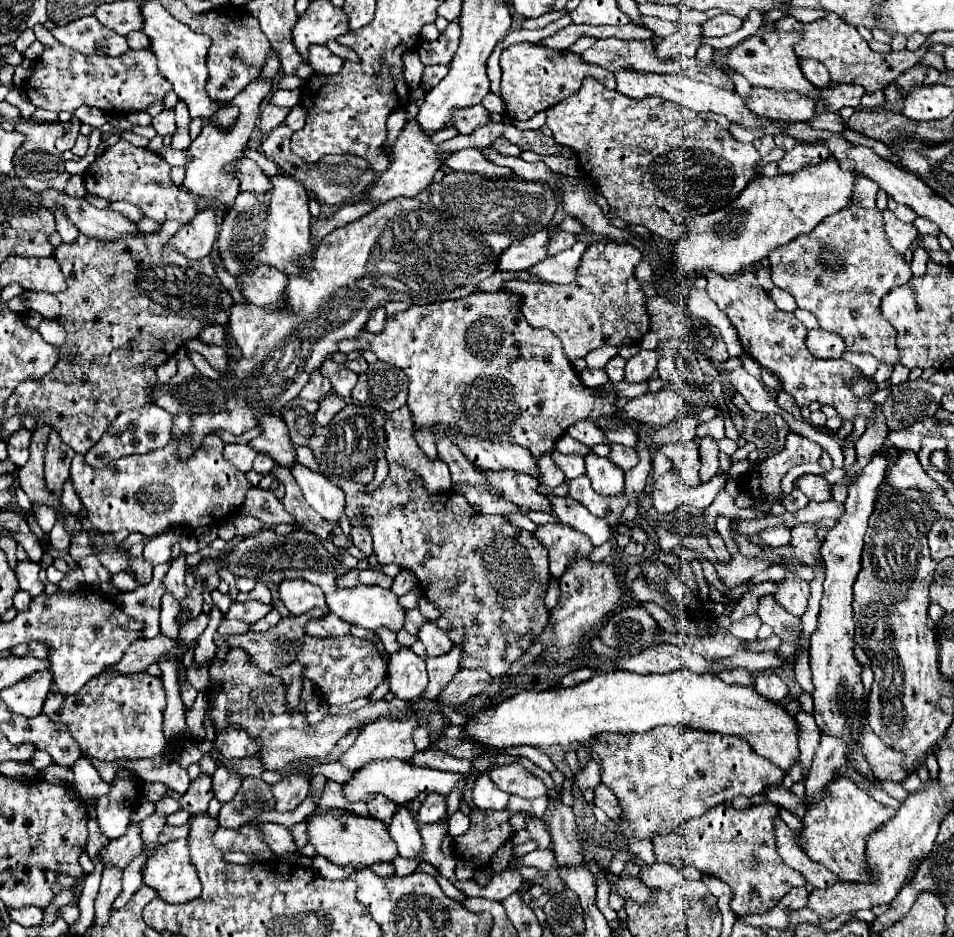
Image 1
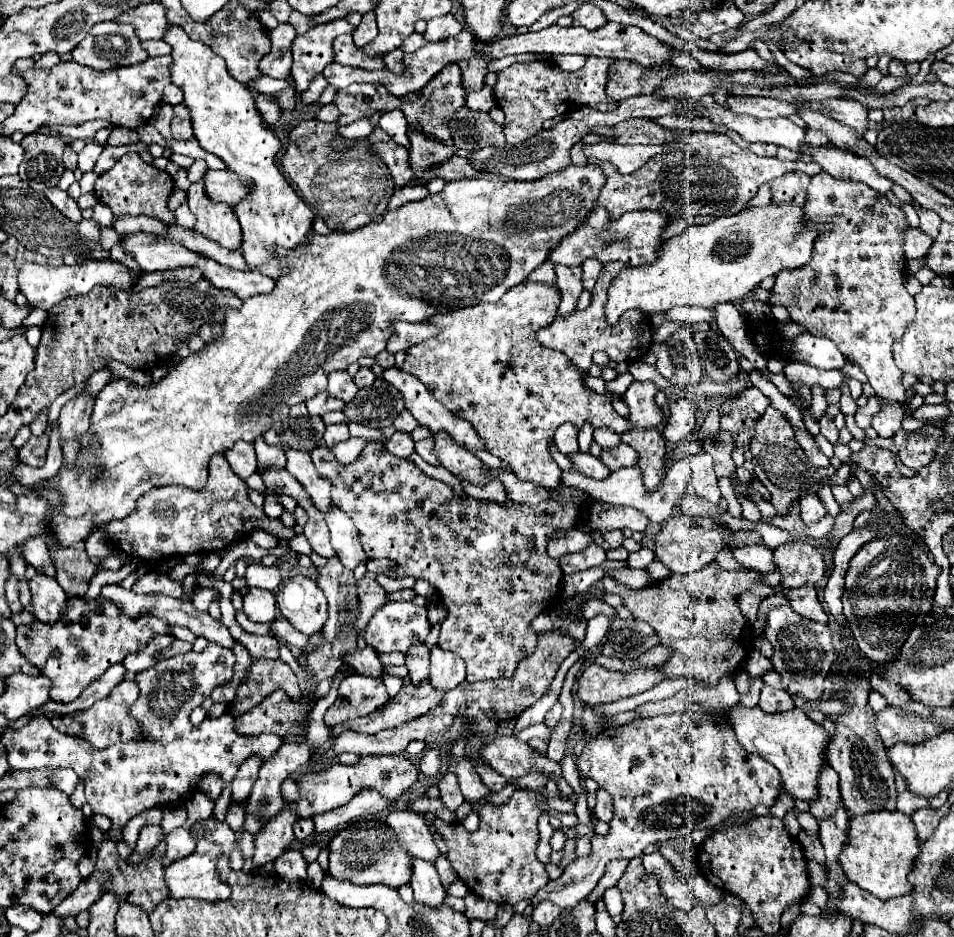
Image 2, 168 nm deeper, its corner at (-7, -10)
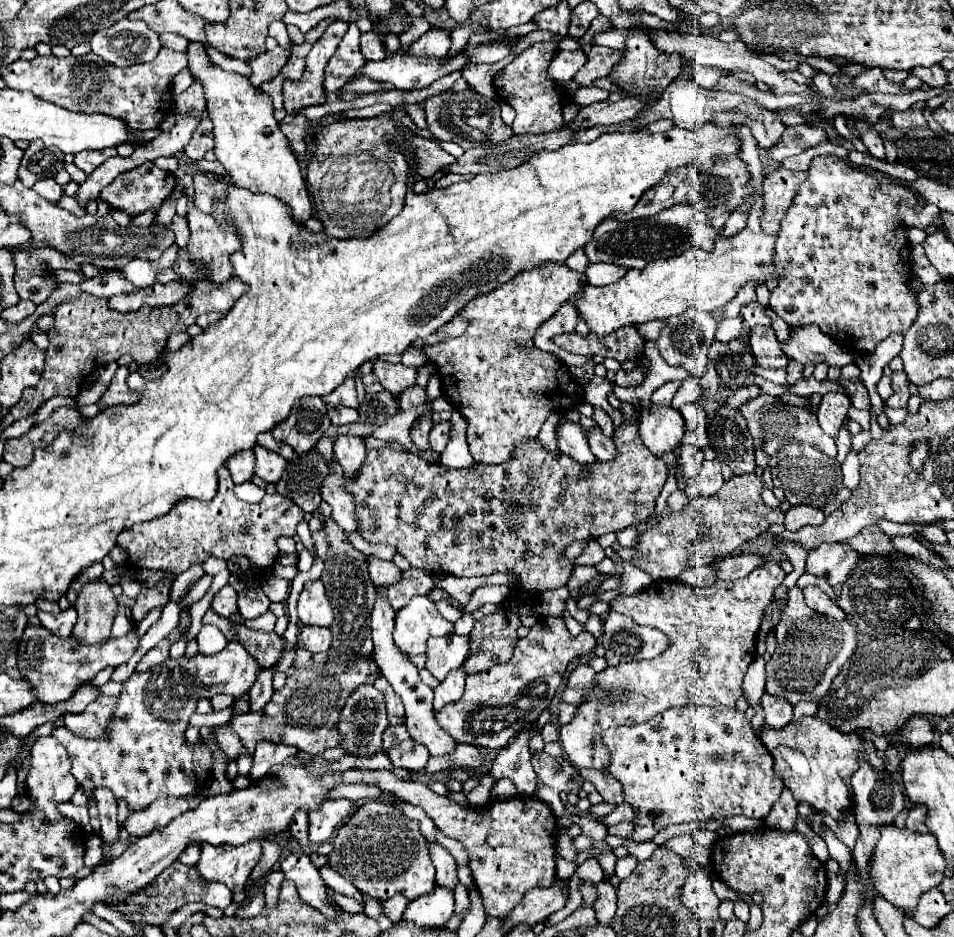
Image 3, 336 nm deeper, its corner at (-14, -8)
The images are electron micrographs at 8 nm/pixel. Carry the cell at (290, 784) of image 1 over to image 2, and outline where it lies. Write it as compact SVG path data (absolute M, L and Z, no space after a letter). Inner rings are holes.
M284 809L280 811L272 823L268 823L264 827L264 831L256 837L256 851L254 851L254 863L256 865L264 865L268 861L274 861L276 857L280 857L284 851L290 849L294 837L294 823L296 823L296 815L292 815L292 811Z

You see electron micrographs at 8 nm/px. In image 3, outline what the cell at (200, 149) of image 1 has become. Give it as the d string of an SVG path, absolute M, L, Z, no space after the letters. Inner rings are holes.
M195 207L187 215L187 221L191 227L191 241L187 245L191 261L199 261L199 265L203 265L199 273L207 273L211 283L225 283L233 275L229 257L241 249L235 229L221 229L211 215L205 215Z

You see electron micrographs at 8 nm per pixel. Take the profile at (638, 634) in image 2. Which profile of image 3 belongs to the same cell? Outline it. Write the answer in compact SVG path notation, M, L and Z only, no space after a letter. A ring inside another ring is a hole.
M609 611L603 621L601 645L605 647L607 665L615 667L619 663L659 657L667 649L669 639L659 629L637 625L629 617Z

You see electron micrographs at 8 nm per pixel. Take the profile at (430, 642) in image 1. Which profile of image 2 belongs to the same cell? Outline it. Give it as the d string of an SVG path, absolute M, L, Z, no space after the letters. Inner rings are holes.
M438 645L432 647L430 655L430 681L438 689L454 689L458 687L466 677L464 661L458 655L452 655L450 651L440 649Z

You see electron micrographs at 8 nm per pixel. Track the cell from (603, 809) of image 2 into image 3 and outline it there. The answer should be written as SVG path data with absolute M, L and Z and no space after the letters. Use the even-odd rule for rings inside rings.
M581 769L579 775L583 775L587 781L591 781L607 803L613 803L613 805L623 803L623 789L621 789L619 781L615 781L615 777L611 777L609 773L597 771L597 769Z

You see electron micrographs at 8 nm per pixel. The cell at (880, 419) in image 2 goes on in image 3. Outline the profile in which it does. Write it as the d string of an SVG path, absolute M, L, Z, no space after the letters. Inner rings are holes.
M893 373L893 395L885 401L887 407L907 407L907 401L911 397L909 393L909 379L905 373Z

